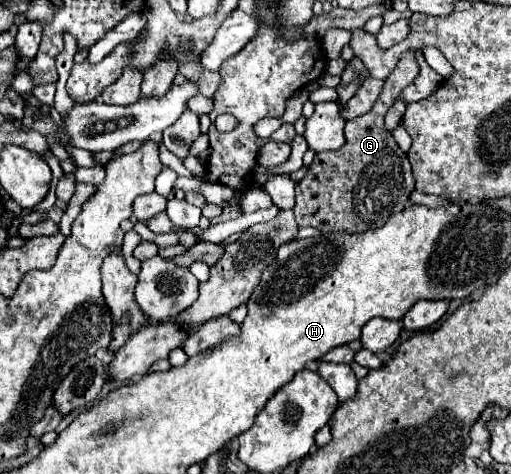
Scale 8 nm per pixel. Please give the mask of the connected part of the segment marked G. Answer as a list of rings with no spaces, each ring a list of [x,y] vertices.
[[[405,53],[395,71],[385,79],[385,87],[373,109],[345,123],[345,145],[337,151],[317,153],[307,175],[295,187],[295,219],[299,227],[311,225],[321,233],[351,231],[361,233],[381,227],[391,213],[403,211],[415,187],[415,177],[407,155],[385,129],[385,115],[401,91],[419,75],[413,53]]]

